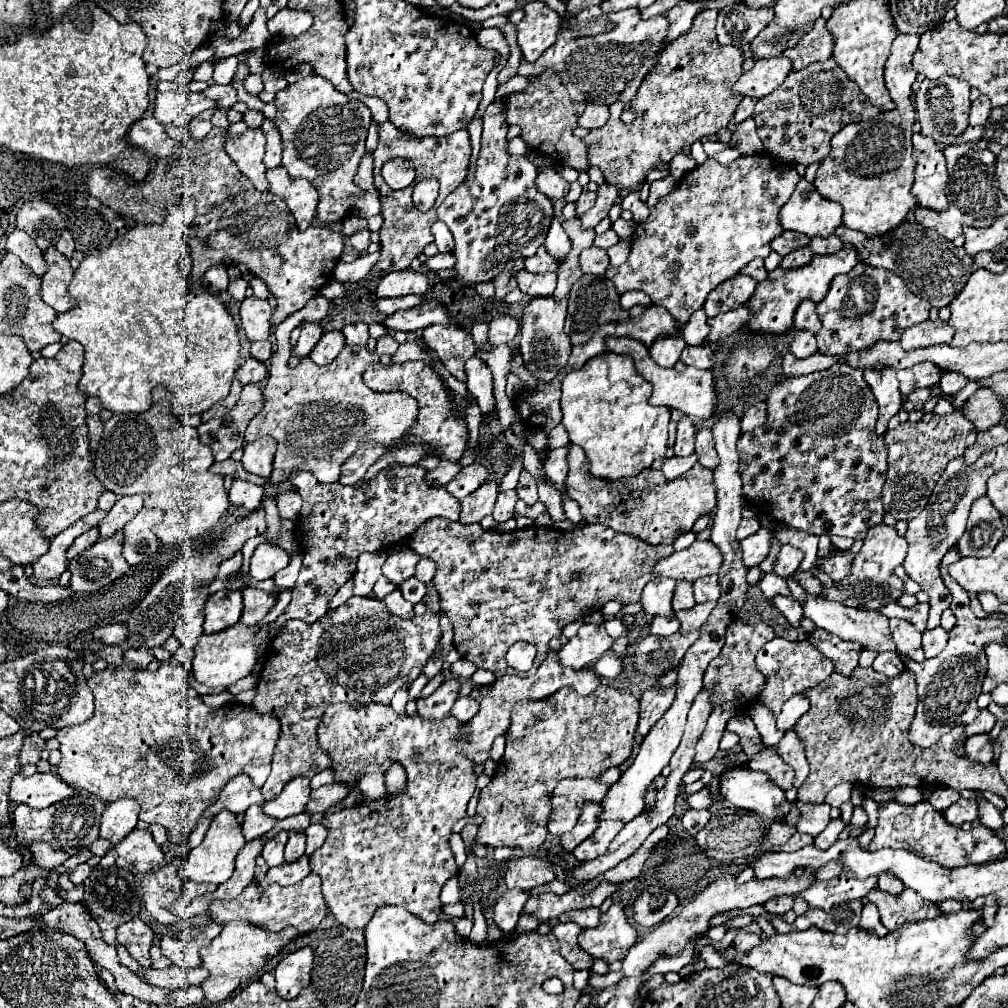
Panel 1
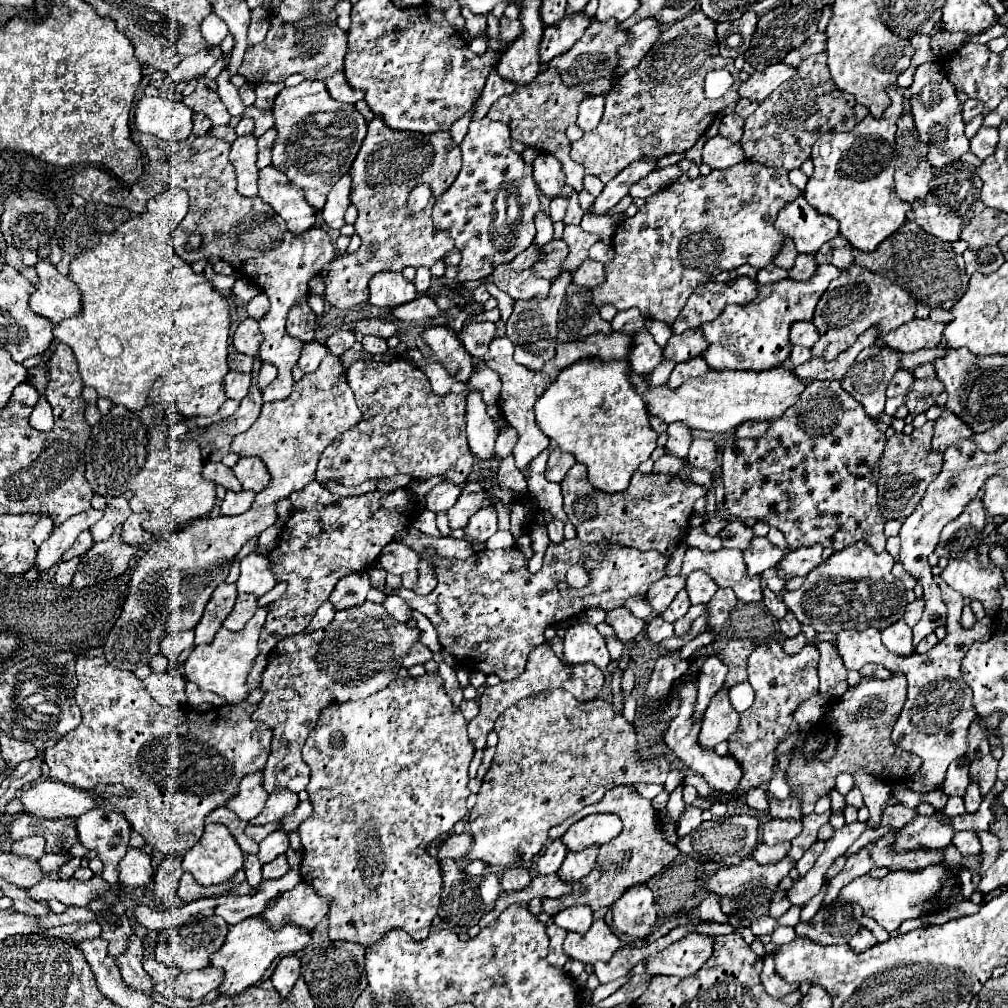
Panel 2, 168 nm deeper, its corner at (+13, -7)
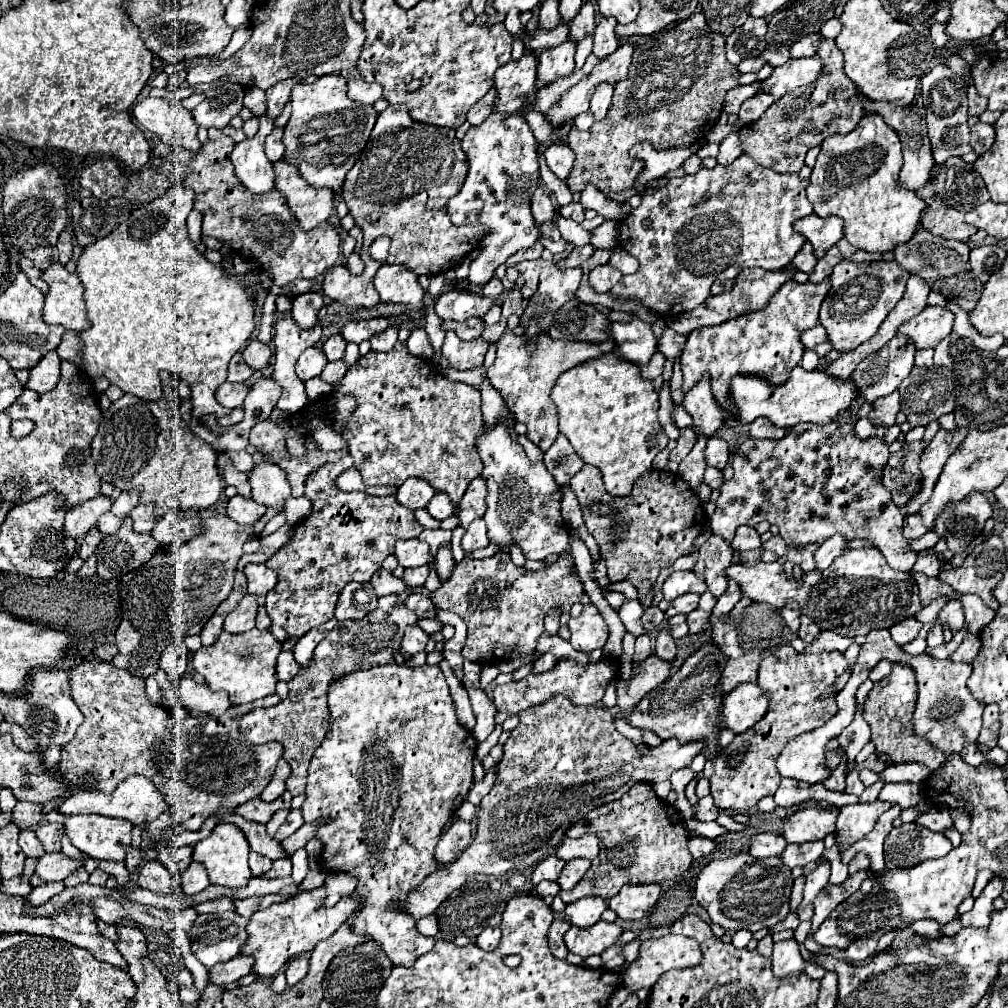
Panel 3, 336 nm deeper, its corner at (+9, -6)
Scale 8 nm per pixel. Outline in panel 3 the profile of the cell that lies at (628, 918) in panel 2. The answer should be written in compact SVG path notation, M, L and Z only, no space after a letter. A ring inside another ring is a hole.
M625 884L619 890L619 894L607 902L607 906L621 920L641 920L655 906L659 892L661 892L659 884L649 884L649 886Z

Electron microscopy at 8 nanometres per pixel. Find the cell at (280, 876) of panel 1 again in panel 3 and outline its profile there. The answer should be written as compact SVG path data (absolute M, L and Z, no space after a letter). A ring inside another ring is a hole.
M221 898L221 900L209 900L203 904L197 904L195 910L199 914L223 914L227 910L235 910L235 902L229 898Z

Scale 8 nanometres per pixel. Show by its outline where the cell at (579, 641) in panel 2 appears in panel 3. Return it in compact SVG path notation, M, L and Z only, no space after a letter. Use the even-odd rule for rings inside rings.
M591 604L587 606L577 618L569 620L569 630L571 630L571 644L575 650L595 650L595 648L603 648L609 636L607 624L603 622L601 614L597 612L597 608Z

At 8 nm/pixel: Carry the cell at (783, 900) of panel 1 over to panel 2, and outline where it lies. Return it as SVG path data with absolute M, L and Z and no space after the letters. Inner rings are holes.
M779 889L775 899L773 899L773 903L771 903L771 917L779 919L789 907L791 907L791 903L787 899L787 889Z

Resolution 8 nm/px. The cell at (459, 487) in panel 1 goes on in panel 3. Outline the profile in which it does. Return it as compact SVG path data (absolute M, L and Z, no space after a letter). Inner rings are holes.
M437 492L437 494L431 498L431 502L427 504L427 512L429 512L433 518L437 518L437 520L445 520L445 518L453 516L455 506L453 506L453 502L451 502L451 498L449 498L447 494L439 494L439 492Z

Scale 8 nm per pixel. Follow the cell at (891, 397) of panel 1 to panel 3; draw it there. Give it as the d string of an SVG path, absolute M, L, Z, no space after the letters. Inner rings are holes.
M895 336L881 350L861 360L851 374L851 382L865 402L887 396L899 388L903 378L913 370L915 346L907 336Z

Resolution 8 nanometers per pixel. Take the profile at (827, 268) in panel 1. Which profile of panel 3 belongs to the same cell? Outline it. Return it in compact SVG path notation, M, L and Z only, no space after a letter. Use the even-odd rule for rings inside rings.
M825 278L825 282L821 284L799 284L795 280L789 280L773 294L763 310L749 312L741 318L731 318L721 326L693 330L681 354L683 392L687 392L703 372L709 372L715 400L721 404L721 408L729 410L729 382L735 374L759 374L773 384L783 384L803 356L803 344L799 340L799 334L807 328L817 326L819 306L827 292L829 278Z

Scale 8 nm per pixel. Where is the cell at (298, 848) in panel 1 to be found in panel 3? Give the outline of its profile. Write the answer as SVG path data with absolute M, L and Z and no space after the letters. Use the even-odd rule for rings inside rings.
M279 858L273 862L271 870L265 874L265 878L281 878L291 874L291 858Z

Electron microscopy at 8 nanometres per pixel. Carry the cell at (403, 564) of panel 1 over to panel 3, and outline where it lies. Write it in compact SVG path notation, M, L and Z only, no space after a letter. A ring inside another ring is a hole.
M399 540L395 542L395 556L399 566L403 568L417 568L429 562L429 546L421 540Z

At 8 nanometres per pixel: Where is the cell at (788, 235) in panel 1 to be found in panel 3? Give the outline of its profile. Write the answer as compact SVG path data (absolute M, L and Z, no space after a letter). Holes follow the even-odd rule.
M807 242L799 252L797 252L797 256L793 258L793 266L797 268L797 270L801 270L801 272L811 272L813 270L813 266L815 266L815 262L817 262L817 258L811 254L811 244Z

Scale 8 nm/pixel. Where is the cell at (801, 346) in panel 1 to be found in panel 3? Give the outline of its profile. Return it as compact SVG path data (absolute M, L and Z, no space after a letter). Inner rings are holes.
M805 350L803 360L799 362L799 366L803 370L815 370L815 368L819 368L819 362L821 362L821 356L817 356L815 350Z

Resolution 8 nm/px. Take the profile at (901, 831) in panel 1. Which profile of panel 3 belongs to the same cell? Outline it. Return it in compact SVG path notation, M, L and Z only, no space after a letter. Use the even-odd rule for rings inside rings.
M859 870L857 874L851 874L843 884L827 884L815 898L813 906L815 906L815 914L811 918L813 926L811 926L811 932L815 932L823 920L831 914L831 910L841 904L843 900L847 900L853 892L859 890L861 882L869 878L869 870Z

